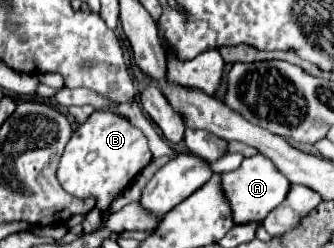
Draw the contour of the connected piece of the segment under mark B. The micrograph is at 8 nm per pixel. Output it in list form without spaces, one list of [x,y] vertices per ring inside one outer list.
[[[96,110],[84,124],[80,124],[58,166],[58,180],[66,192],[78,198],[96,198],[96,208],[106,212],[112,200],[136,178],[136,174],[152,160],[148,138],[134,128],[128,118],[110,110]]]

